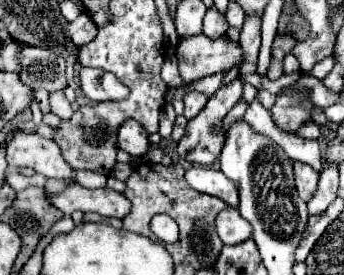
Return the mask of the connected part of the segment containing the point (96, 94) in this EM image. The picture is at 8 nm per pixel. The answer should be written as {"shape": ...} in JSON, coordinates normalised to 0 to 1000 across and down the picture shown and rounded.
{"shape":[[[241,244],[230,258],[235,324],[265,367],[352,367],[369,360],[375,324],[317,258]]]}

